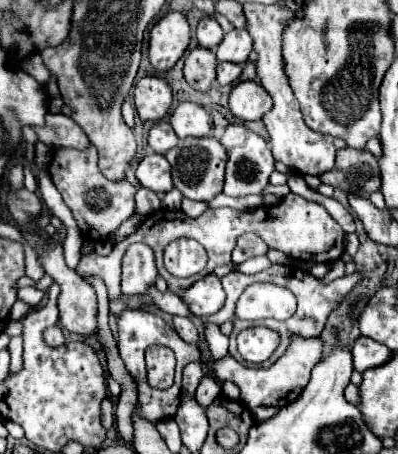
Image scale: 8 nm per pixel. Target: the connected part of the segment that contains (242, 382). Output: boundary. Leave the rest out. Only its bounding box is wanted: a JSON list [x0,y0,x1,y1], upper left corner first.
[212,339,322,409]

